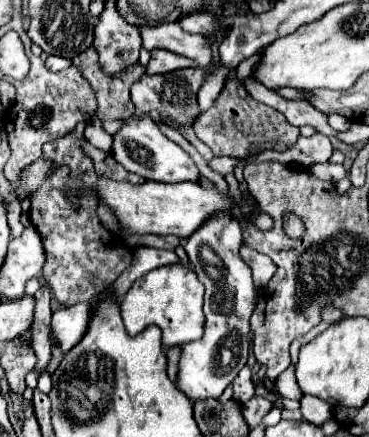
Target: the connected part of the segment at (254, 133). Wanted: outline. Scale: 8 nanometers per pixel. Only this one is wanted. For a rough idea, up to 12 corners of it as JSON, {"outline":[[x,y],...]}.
{"outline":[[240,81],[194,121],[214,155],[242,159],[298,127]]}

